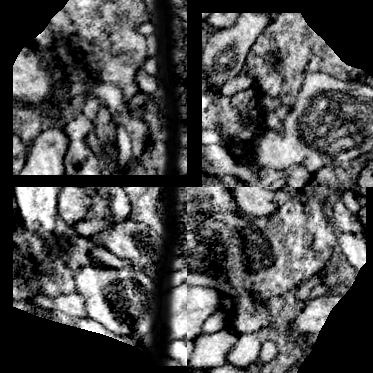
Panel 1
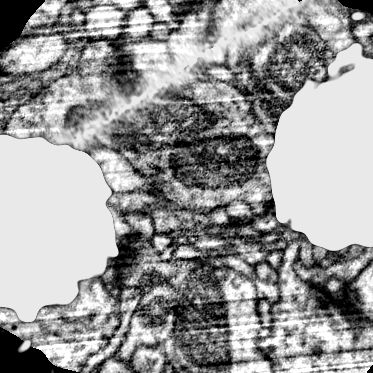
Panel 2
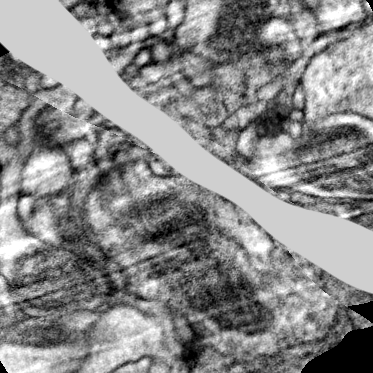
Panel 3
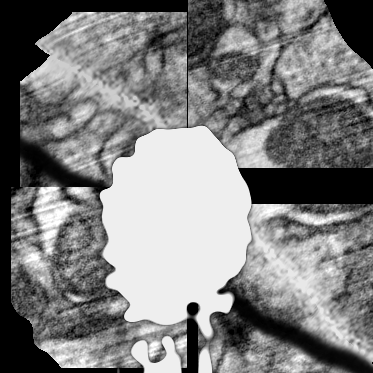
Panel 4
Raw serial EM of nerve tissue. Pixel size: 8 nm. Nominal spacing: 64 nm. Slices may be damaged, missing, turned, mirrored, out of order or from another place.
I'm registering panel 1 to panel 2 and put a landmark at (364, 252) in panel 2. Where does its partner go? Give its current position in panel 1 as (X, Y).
(43, 112)

